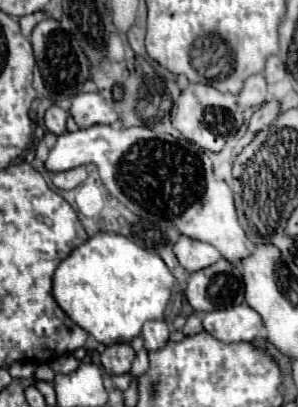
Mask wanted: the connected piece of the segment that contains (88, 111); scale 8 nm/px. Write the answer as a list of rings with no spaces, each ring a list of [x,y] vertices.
[[[80,93],[72,101],[70,115],[80,127],[92,127],[92,125],[112,125],[118,121],[118,111],[106,103],[106,99],[100,93]]]

